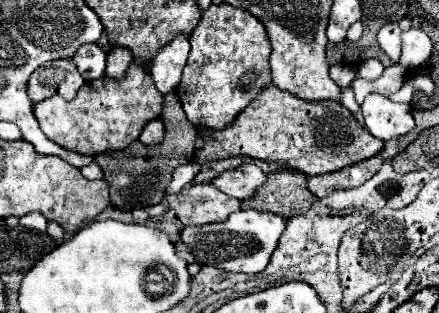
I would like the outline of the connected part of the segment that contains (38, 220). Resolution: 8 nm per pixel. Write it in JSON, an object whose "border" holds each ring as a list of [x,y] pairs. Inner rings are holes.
{"border":[[[38,211],[34,213],[28,213],[28,215],[24,215],[22,219],[20,219],[20,225],[24,225],[24,227],[30,227],[30,229],[36,229],[36,231],[46,231],[46,225],[48,225],[48,221],[44,219],[44,215],[40,215]]]}

